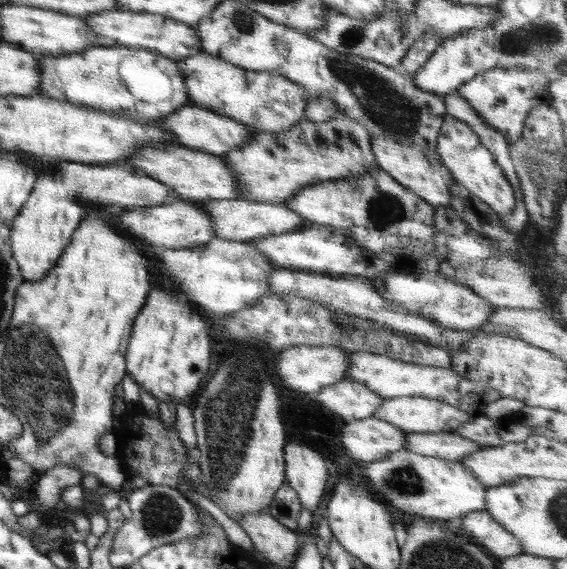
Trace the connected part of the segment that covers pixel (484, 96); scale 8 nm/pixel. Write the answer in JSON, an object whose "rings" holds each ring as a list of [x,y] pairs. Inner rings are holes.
{"rings":[[[495,68],[475,76],[471,81],[461,85],[457,91],[493,129],[497,129],[509,142],[513,142],[522,138],[525,119],[531,110],[542,105],[551,105],[551,83],[538,69]]]}

